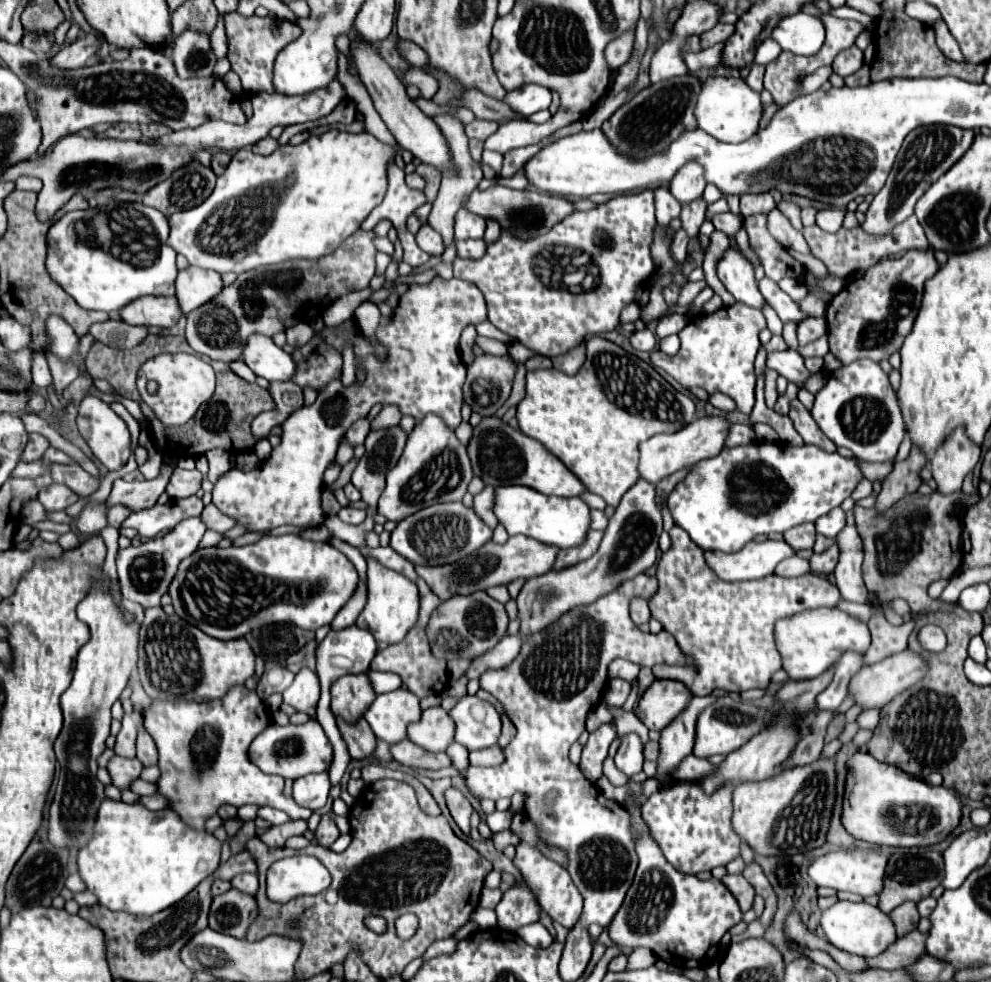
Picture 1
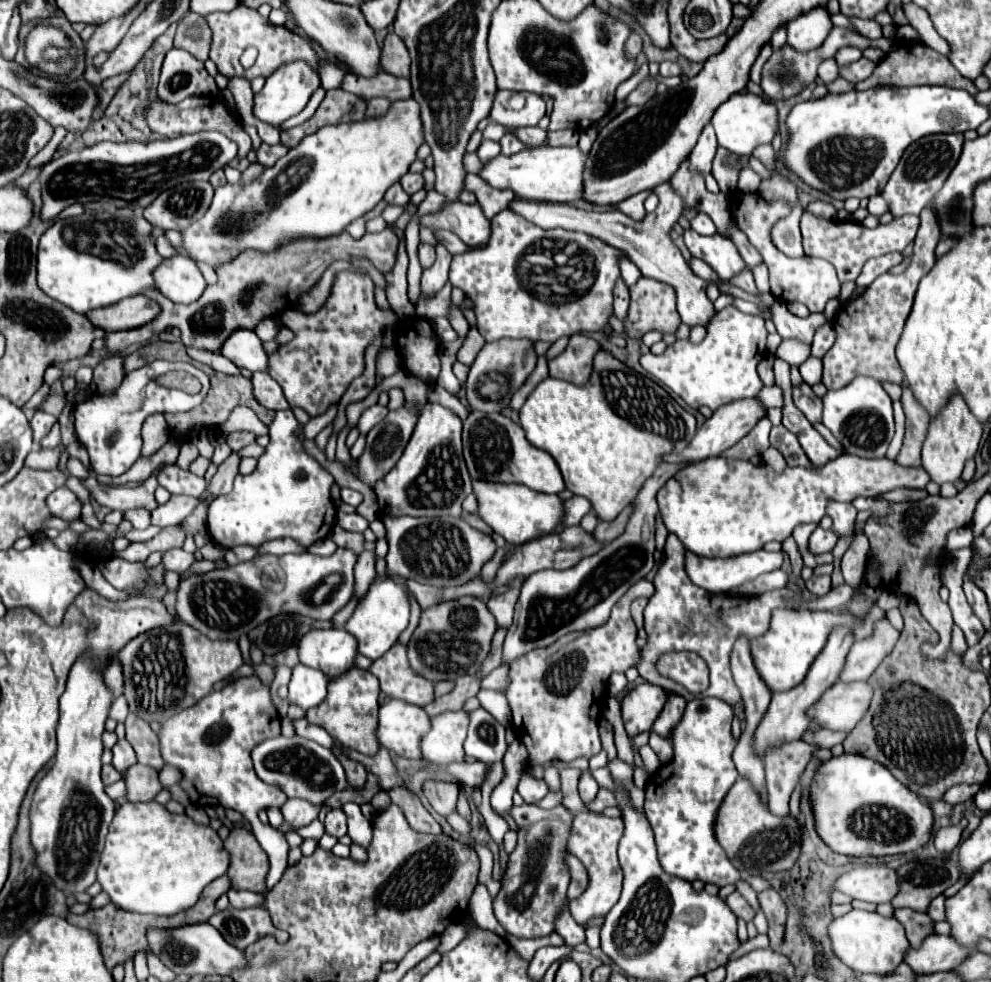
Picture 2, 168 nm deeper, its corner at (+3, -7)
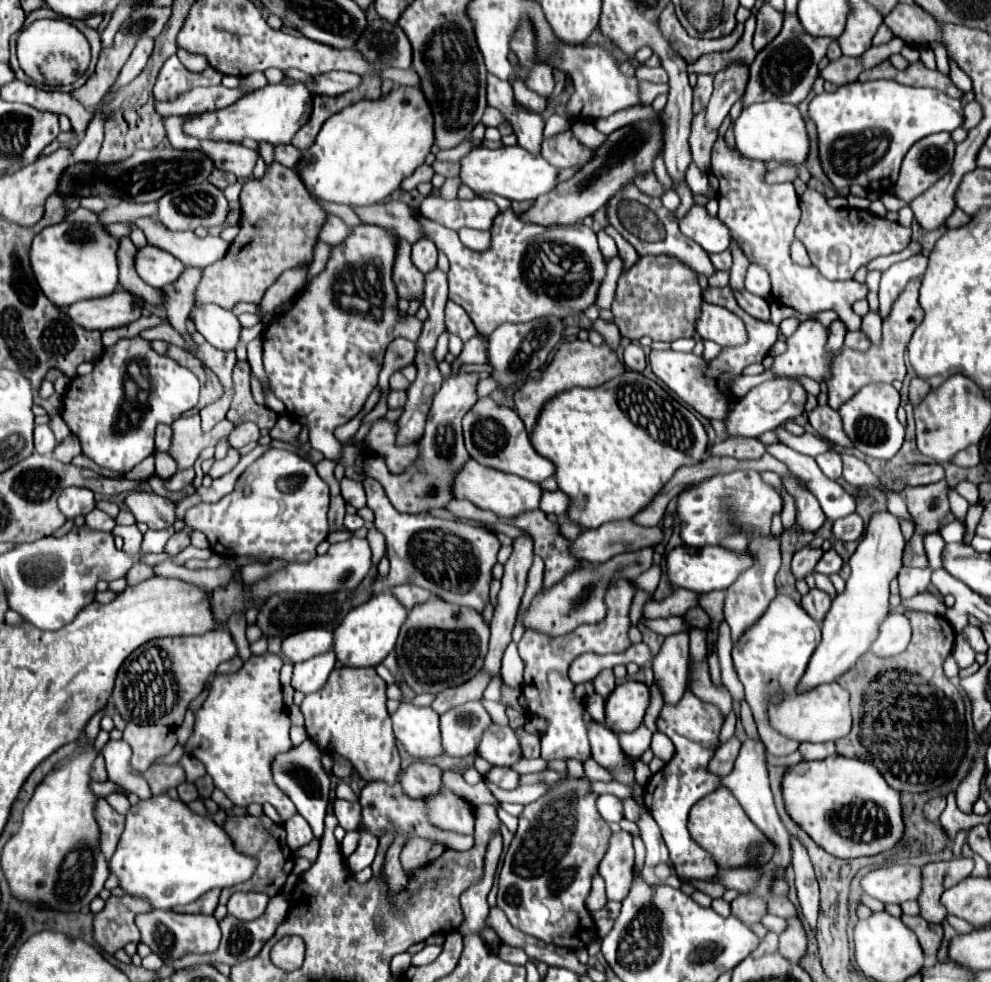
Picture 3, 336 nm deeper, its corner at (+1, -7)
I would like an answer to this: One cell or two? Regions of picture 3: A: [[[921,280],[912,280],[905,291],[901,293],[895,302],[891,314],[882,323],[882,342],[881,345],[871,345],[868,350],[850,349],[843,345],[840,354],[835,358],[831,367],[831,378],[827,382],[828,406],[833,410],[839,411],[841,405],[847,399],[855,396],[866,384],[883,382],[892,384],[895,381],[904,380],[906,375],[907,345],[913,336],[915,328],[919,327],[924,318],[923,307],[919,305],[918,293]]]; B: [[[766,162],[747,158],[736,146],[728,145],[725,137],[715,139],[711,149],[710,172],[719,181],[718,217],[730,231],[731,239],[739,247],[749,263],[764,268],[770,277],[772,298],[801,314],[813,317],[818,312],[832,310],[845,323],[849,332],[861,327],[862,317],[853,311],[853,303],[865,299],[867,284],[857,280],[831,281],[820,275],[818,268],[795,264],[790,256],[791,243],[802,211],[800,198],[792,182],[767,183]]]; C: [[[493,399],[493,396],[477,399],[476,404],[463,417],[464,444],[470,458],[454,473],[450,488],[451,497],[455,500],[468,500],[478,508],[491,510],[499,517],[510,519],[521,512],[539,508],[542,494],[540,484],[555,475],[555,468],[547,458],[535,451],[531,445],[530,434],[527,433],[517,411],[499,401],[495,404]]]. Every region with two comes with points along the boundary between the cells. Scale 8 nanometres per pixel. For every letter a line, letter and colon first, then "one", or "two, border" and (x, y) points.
A: one
B: one
C: two, border (470, 458), (472, 457), (484, 465), (494, 467), (506, 473), (519, 475), (539, 484)

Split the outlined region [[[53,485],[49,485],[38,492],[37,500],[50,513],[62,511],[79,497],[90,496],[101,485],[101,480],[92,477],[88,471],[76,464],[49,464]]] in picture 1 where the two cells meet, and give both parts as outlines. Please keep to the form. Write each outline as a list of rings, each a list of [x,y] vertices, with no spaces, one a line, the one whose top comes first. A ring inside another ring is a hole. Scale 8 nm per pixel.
[[[49,464],[50,475],[53,483],[62,484],[77,493],[79,497],[90,496],[101,485],[101,480],[92,477],[88,471],[76,464]]]
[[[53,483],[38,492],[37,500],[48,512],[52,513],[52,511],[66,510],[68,506],[79,500],[79,495],[69,487]]]

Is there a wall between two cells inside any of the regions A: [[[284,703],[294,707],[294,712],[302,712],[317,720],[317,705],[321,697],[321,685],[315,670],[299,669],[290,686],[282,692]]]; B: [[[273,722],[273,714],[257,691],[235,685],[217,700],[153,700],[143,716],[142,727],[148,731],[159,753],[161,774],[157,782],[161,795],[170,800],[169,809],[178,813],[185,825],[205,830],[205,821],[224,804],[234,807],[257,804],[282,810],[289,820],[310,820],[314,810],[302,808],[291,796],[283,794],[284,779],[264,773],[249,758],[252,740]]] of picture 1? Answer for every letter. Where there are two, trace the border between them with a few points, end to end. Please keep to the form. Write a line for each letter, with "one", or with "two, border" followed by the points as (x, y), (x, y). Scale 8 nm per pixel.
A: one
B: one

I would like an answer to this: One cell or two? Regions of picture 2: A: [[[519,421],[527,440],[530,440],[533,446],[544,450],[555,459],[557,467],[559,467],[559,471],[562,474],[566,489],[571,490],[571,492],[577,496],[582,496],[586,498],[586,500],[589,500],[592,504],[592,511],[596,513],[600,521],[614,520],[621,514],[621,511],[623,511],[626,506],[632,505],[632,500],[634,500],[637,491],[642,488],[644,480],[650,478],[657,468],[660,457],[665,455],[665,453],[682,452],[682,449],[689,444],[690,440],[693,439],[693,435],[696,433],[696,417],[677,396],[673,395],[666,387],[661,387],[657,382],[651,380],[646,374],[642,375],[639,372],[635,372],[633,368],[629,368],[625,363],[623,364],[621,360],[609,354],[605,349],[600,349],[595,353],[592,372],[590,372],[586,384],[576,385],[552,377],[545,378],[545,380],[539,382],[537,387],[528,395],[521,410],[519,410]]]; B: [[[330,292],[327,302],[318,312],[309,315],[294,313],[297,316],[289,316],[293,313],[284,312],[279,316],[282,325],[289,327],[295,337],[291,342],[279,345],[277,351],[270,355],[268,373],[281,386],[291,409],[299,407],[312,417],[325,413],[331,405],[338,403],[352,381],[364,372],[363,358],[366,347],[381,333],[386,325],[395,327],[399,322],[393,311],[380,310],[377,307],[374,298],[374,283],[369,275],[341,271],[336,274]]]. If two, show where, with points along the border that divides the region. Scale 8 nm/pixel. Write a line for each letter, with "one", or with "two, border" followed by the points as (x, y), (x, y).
A: one
B: one

